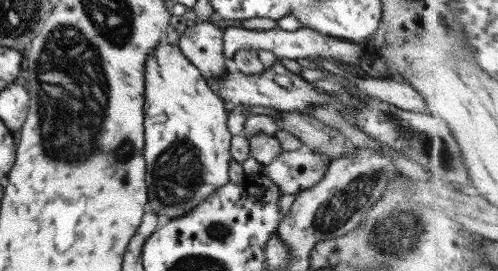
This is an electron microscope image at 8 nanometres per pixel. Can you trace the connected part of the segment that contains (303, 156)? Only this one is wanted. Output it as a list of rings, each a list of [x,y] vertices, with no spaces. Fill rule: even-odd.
[[[282,151],[268,165],[262,165],[261,172],[279,188],[279,192],[295,196],[317,183],[327,164],[327,159],[313,151]]]

